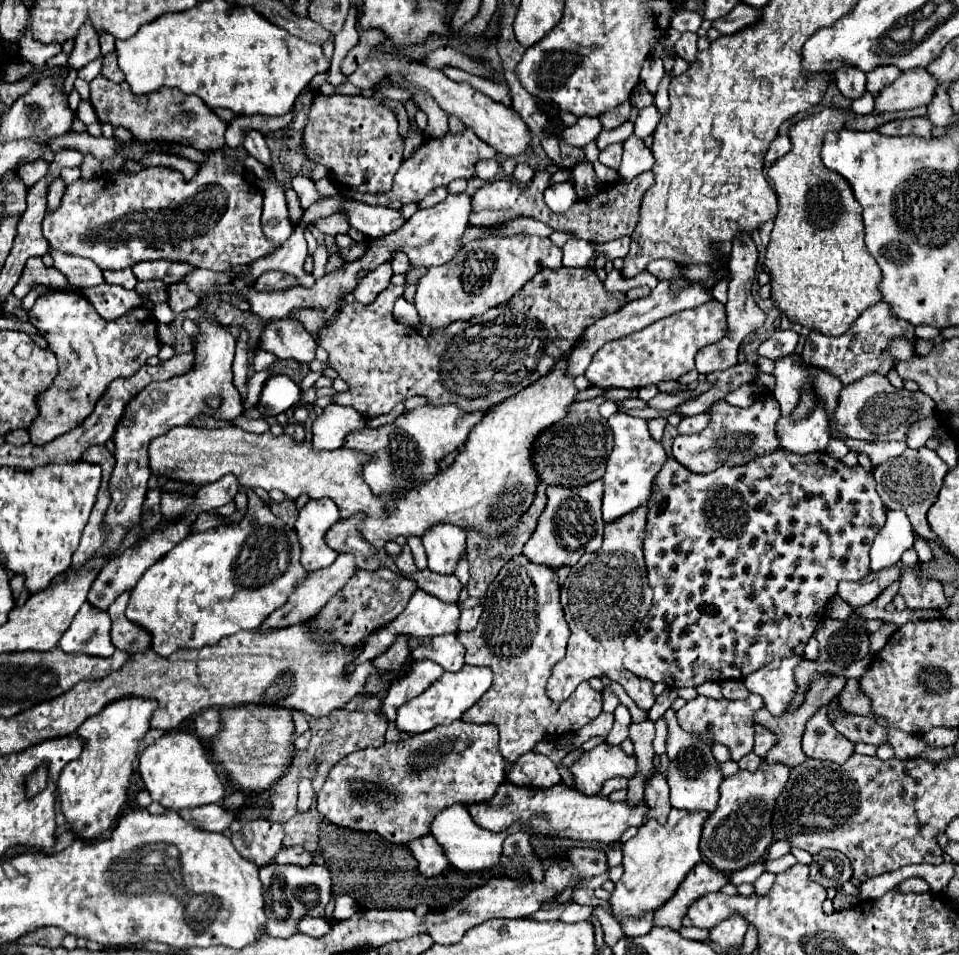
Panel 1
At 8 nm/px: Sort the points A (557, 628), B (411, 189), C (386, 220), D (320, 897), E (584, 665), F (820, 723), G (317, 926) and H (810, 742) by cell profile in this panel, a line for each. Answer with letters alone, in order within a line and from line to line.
A
B
C
D
E
F H
G

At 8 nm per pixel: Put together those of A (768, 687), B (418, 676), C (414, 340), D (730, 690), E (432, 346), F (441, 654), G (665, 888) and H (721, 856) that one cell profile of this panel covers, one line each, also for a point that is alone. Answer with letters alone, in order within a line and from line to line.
A
B
C E
D
F
G
H

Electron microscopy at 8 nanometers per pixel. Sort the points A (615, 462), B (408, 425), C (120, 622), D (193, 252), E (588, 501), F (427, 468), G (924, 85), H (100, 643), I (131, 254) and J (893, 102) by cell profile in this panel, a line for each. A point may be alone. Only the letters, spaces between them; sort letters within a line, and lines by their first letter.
A
B F
C
D I
E
G J
H

